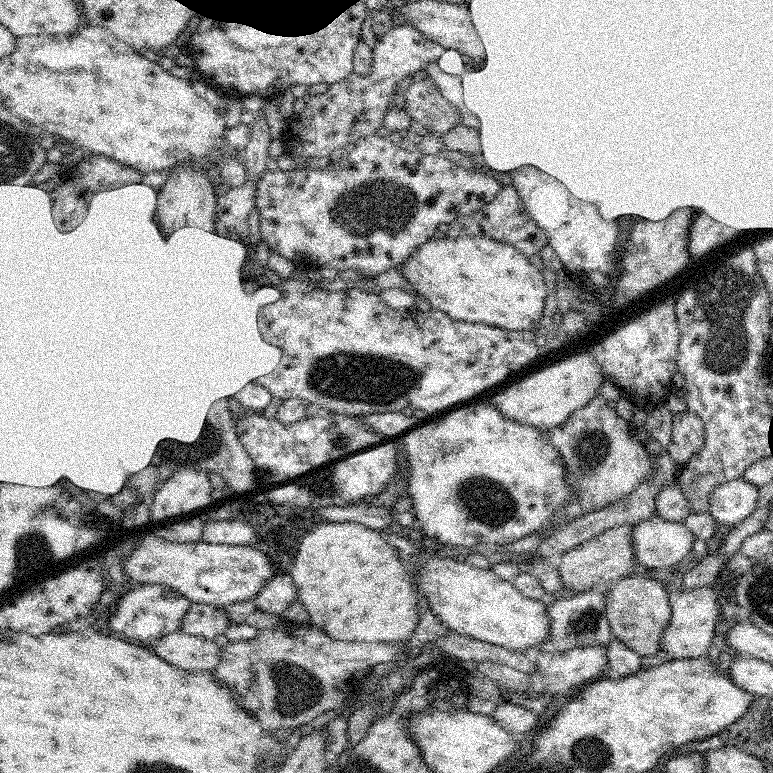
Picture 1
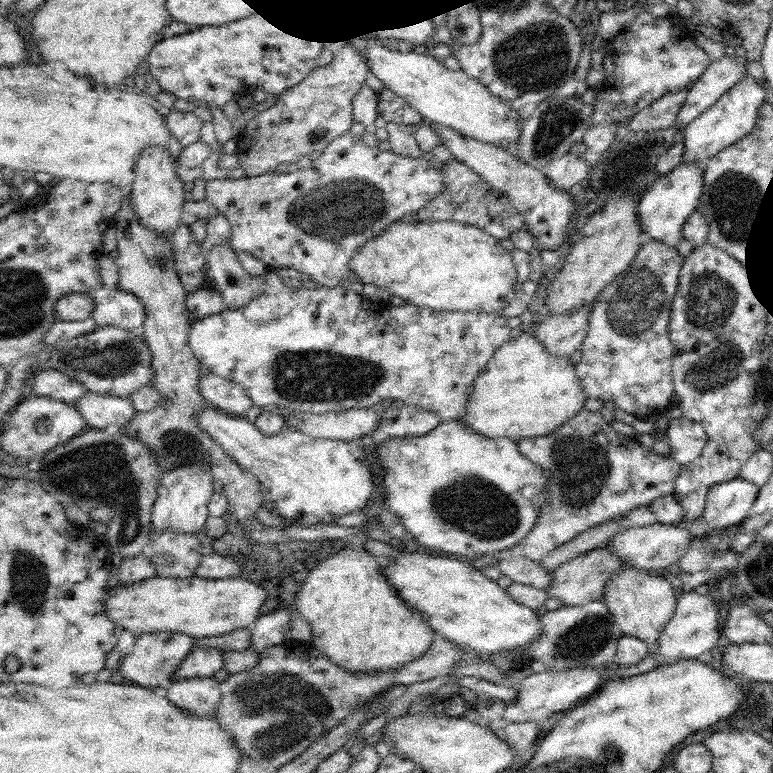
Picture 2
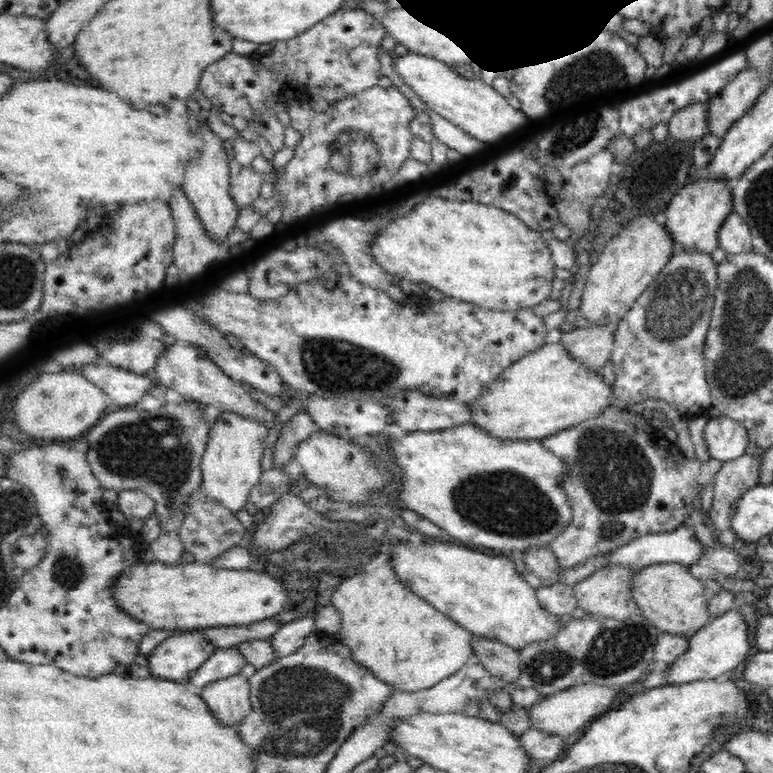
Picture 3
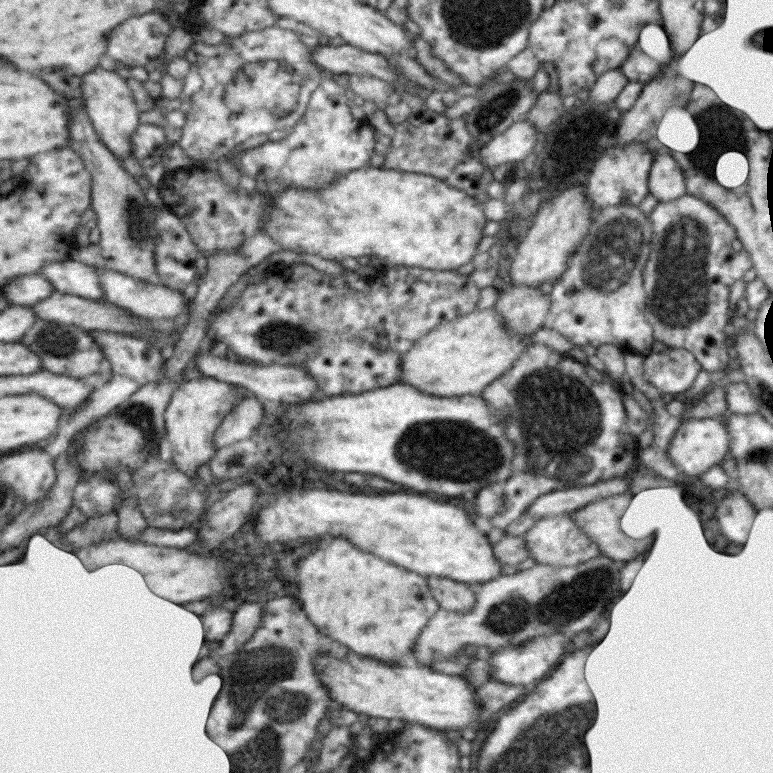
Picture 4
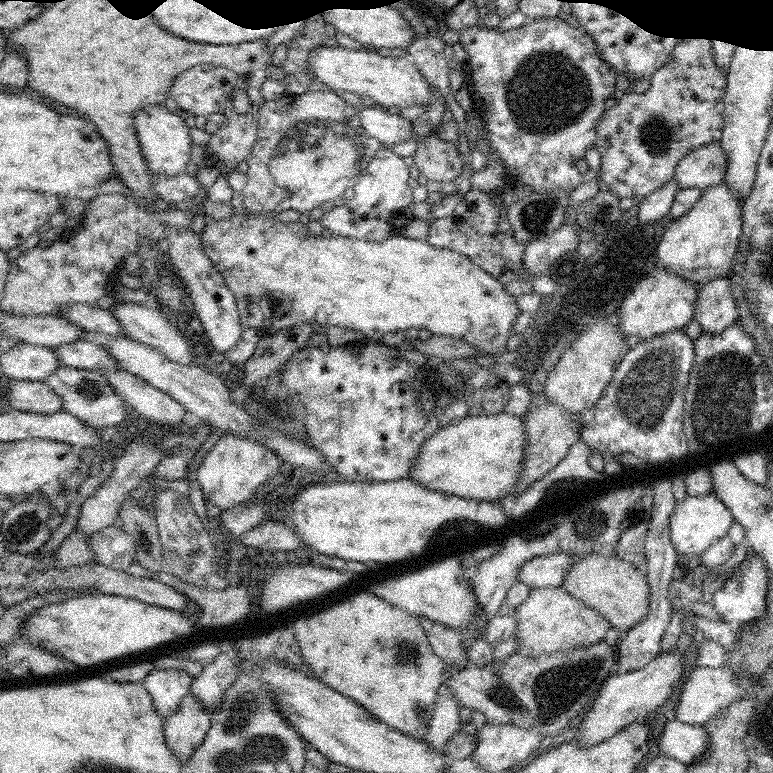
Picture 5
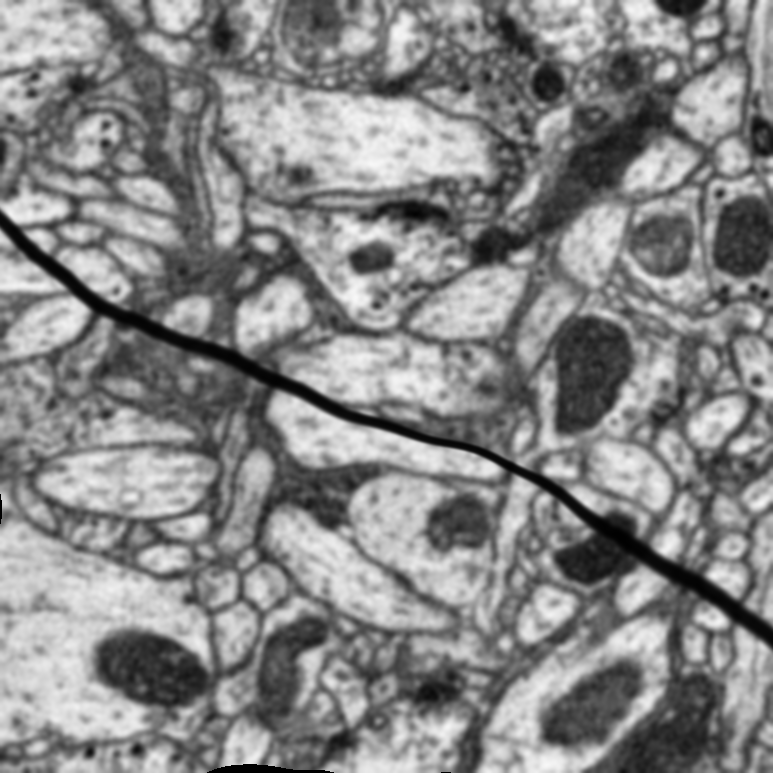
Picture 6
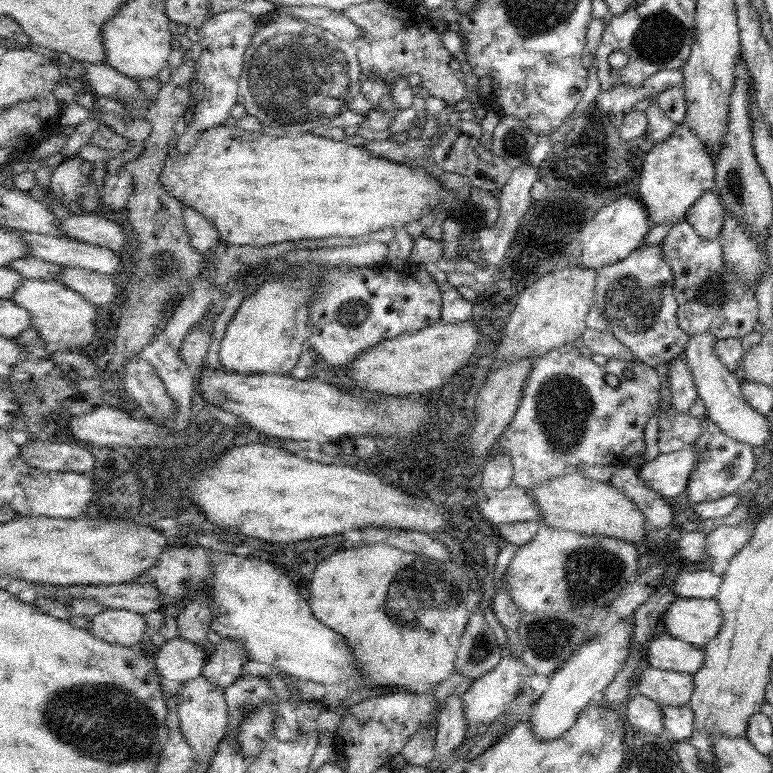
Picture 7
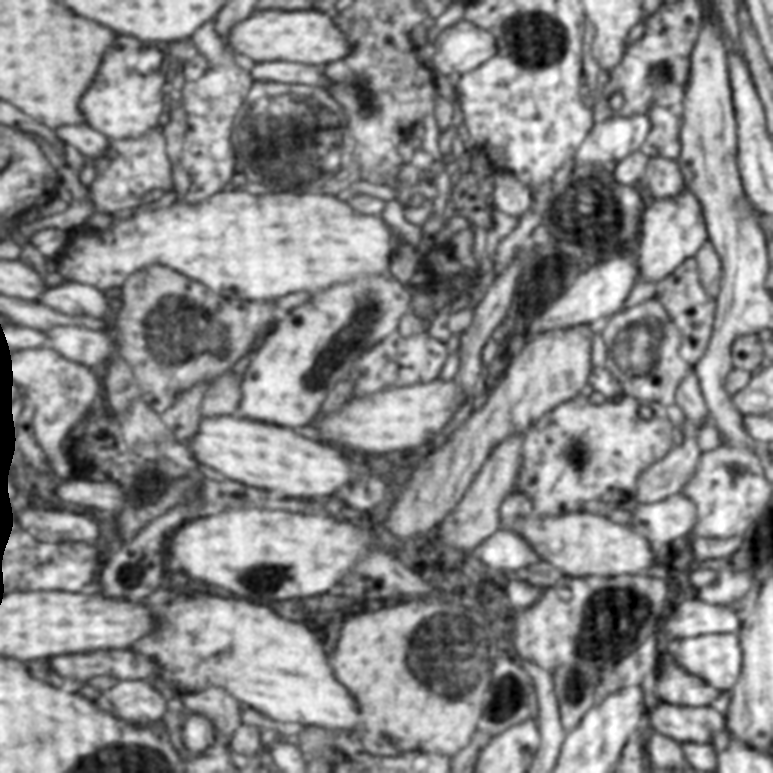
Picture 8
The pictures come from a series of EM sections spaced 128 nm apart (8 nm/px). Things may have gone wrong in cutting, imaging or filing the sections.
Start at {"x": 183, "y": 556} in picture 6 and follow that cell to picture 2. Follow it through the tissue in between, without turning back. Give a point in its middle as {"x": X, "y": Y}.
{"x": 156, "y": 656}

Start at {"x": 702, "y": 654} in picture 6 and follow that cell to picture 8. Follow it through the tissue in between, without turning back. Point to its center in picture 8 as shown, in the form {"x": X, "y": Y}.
{"x": 665, "y": 753}

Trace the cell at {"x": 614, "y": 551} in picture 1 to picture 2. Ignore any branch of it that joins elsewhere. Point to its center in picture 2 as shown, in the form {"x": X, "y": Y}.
{"x": 577, "y": 583}

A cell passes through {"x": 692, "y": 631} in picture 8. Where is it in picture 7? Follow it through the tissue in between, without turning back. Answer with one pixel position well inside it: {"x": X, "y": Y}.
{"x": 692, "y": 584}

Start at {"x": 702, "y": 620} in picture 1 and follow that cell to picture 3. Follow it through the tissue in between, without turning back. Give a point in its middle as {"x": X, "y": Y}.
{"x": 715, "y": 650}

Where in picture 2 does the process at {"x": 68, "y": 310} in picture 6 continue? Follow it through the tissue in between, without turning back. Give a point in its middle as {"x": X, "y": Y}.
{"x": 38, "y": 425}

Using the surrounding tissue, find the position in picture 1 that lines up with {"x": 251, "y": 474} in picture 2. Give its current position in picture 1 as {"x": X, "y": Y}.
{"x": 259, "y": 467}

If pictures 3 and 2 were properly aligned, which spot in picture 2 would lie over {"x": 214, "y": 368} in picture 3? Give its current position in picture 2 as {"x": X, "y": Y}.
{"x": 174, "y": 387}

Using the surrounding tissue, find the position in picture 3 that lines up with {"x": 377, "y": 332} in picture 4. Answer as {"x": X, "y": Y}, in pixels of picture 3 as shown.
{"x": 426, "y": 370}

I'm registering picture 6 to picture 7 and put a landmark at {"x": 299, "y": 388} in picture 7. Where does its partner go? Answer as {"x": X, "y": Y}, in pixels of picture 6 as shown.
{"x": 317, "y": 345}

